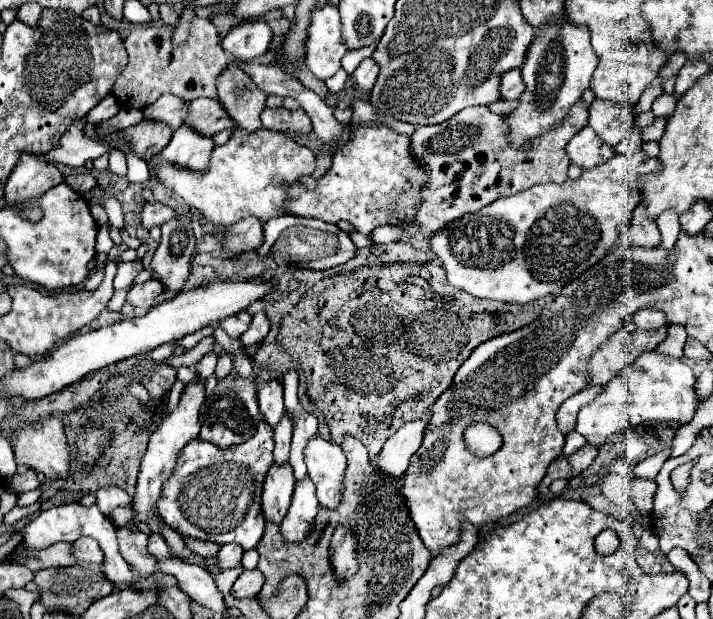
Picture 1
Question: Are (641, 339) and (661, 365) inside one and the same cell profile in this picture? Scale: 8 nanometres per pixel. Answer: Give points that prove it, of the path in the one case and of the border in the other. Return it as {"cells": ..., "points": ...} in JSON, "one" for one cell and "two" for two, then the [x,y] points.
{"cells":"two","points":[[604,385],[607,385],[607,382],[615,378],[615,376],[618,376],[625,366],[635,362],[643,352],[654,351]]}

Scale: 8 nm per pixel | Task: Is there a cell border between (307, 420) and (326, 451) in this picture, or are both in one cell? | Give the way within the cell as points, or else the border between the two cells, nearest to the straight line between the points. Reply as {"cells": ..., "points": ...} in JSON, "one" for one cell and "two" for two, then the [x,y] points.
{"cells":"two","points":[[308,477],[307,465],[304,463],[304,449],[307,447],[308,441],[311,440],[313,436],[318,435]]}

